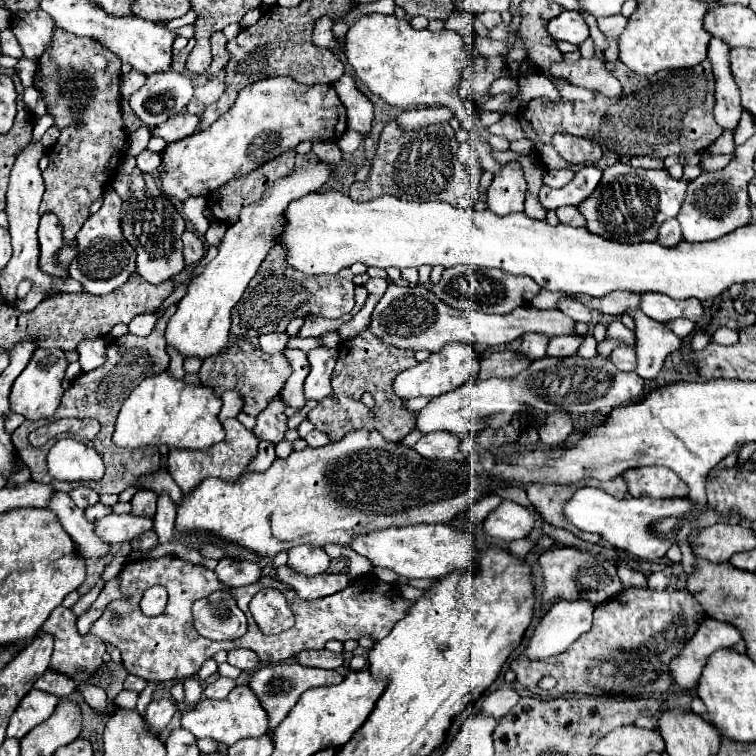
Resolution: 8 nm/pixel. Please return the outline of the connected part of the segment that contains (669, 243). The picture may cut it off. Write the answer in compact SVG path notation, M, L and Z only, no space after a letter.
M675 218L667 220L661 224L661 230L659 230L659 244L665 246L665 248L675 248L679 242L683 240L681 236L681 228L679 228L679 222Z

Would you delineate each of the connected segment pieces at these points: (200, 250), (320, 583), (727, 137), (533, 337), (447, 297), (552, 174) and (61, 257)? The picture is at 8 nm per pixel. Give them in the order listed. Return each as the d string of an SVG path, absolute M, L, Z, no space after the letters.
M185 230L183 238L183 254L185 254L185 264L195 264L203 258L205 254L205 244L193 230Z
M287 566L277 568L277 578L281 582L289 584L303 600L317 600L323 596L331 596L331 594L343 590L345 586L349 586L349 582L351 582L351 578L345 576L345 572L339 572L339 574L325 572L325 574L309 578L309 576L293 574L293 570Z
M725 130L723 136L709 148L713 154L731 154L735 150L733 144L733 130Z
M525 334L519 346L519 352L525 354L529 360L539 360L547 356L545 354L547 344L549 344L549 338L545 338L545 334Z
M455 266L447 268L441 280L433 286L433 292L445 304L459 308L459 310L477 310L485 314L507 314L519 306L529 306L531 298L541 288L529 276L515 276L505 274L495 268L471 268L471 266Z
M545 170L543 182L551 188L561 188L573 180L573 170Z
M77 240L73 242L73 246L61 246L61 250L57 252L57 262L61 266L69 266L75 256L77 256Z

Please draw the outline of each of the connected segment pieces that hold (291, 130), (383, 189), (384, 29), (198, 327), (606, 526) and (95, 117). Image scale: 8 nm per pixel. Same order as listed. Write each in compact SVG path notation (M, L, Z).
M265 78L261 82L255 82L241 90L235 104L229 112L225 112L219 120L215 120L205 132L191 134L189 138L171 142L163 154L161 154L161 190L169 196L175 196L179 200L185 200L187 196L207 196L211 190L225 184L229 178L245 176L251 170L259 168L261 164L277 158L279 154L293 150L299 142L335 142L343 132L347 130L347 108L335 94L333 86L315 84L305 86L295 82L293 78Z
M389 122L379 138L379 148L375 152L371 174L365 182L353 182L349 188L349 196L357 202L367 202L383 194L397 196L399 200L423 202L423 200L441 200L459 208L473 208L479 198L479 178L481 172L477 166L463 166L457 160L457 140L455 130L449 122L433 124L427 128L419 128L415 132L403 132L395 122Z
M371 14L357 20L349 32L339 38L339 42L345 46L347 60L355 68L357 78L363 80L363 84L387 104L399 108L437 104L449 106L449 110L453 110L453 116L457 116L461 126L471 134L471 144L479 156L481 170L499 174L503 164L495 160L493 146L481 136L481 132L487 132L487 128L483 126L481 116L475 112L475 102L461 100L457 96L457 84L471 60L459 32L447 28L439 32L431 32L427 28L415 30L405 18L397 18L393 14Z
M315 160L295 170L289 178L277 180L259 202L247 206L239 220L231 224L225 232L225 238L219 244L219 254L207 264L205 272L191 280L187 288L187 296L177 304L177 312L169 318L165 328L167 346L175 348L181 356L195 356L205 360L209 356L217 356L221 350L229 346L229 328L231 328L231 310L243 296L247 284L255 276L259 264L263 262L269 248L273 248L275 236L283 226L283 212L291 200L297 200L305 194L317 192L329 178L331 166Z
M579 488L563 506L565 518L583 532L595 532L603 540L607 540L613 548L625 550L643 560L657 560L665 556L675 538L679 536L679 528L665 522L663 512L693 512L693 506L687 498L671 498L671 500L655 500L655 498L613 498L601 488Z
M55 28L53 42L49 50L41 54L33 78L33 86L43 94L47 104L47 114L55 118L55 126L59 128L61 136L53 148L47 150L49 168L43 172L45 180L45 194L41 201L39 212L55 212L63 224L63 238L71 242L83 222L89 218L89 206L103 196L105 186L115 178L117 168L127 150L127 132L123 130L121 122L121 94L119 94L119 78L121 78L121 60L115 58L111 50L105 50L101 42L95 38L75 36L61 28Z

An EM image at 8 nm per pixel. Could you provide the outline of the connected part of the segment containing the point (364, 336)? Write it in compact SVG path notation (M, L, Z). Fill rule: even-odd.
M361 332L351 340L339 342L339 360L335 364L331 376L331 394L323 398L315 410L307 414L307 420L321 432L327 432L331 440L341 440L345 434L353 430L377 430L389 442L401 442L411 430L415 422L415 414L403 408L403 400L393 394L393 378L415 366L415 352L413 350L399 350L395 346L383 344L371 332ZM371 392L375 396L375 408L367 410L361 404L361 394Z

